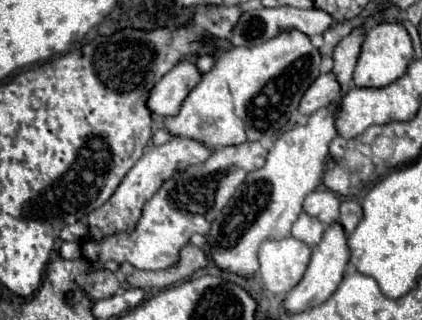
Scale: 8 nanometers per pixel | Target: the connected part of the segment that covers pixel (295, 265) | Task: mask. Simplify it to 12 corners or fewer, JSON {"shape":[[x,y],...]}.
{"shape":[[287,236],[259,248],[259,274],[273,292],[303,278],[311,246]]}

